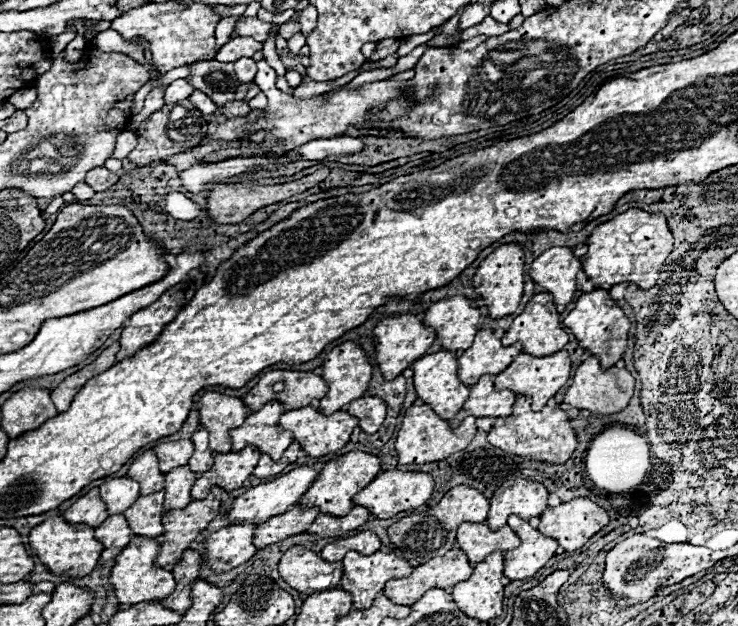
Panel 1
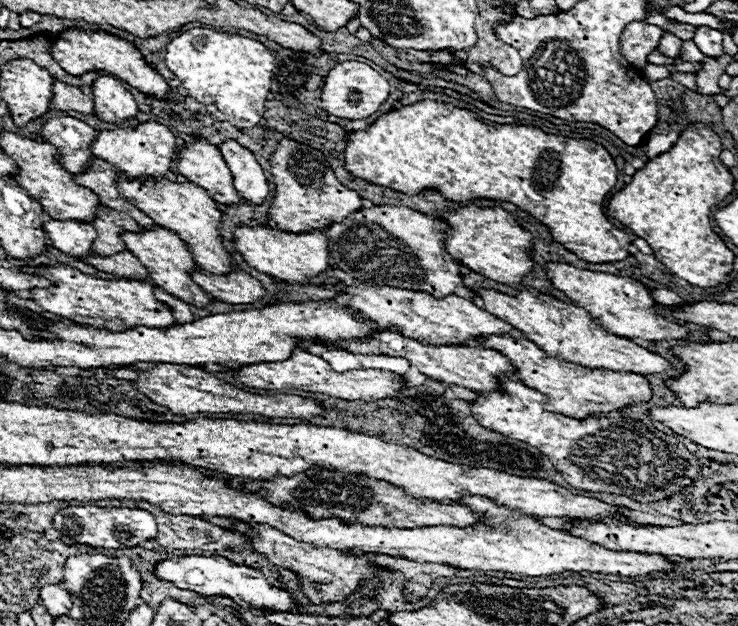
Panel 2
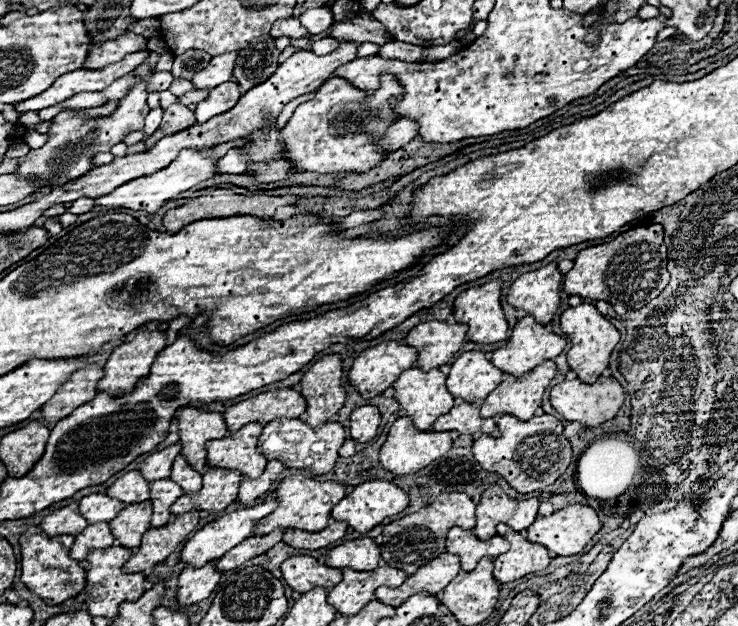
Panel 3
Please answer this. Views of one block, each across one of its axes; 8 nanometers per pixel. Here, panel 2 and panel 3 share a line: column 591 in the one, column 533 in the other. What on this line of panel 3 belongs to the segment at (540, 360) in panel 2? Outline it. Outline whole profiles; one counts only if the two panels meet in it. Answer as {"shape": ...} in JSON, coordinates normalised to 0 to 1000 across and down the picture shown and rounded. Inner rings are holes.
{"shape":[[[748,575],[734,578],[724,591],[707,601],[686,601],[672,623],[667,623],[650,658],[653,668],[667,668],[675,661],[696,661],[705,671],[718,671],[724,655],[732,652],[737,623],[753,601],[753,581]]]}

